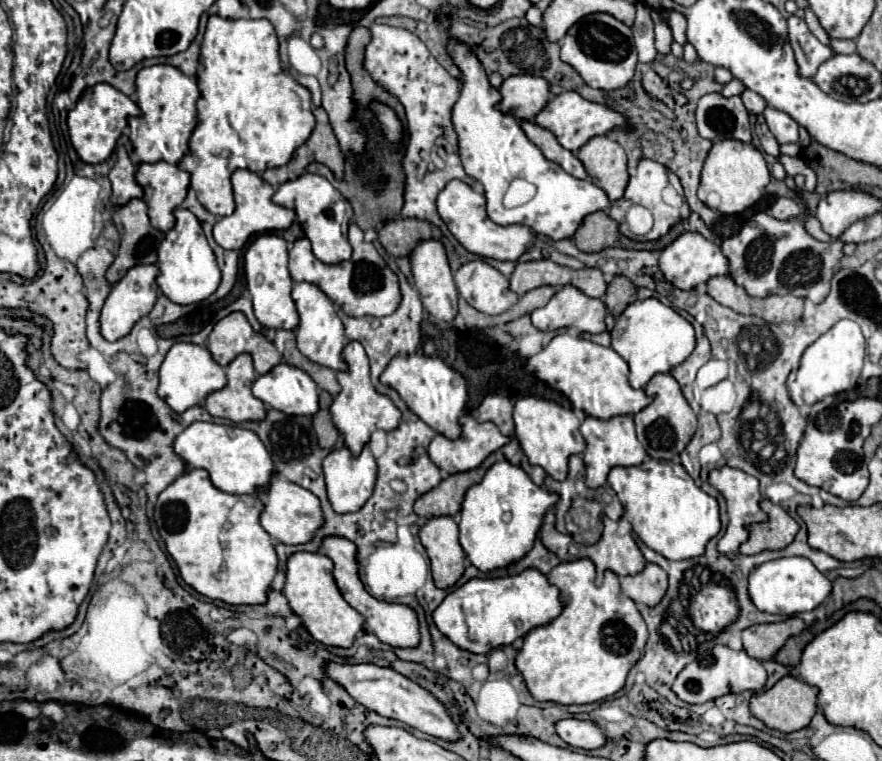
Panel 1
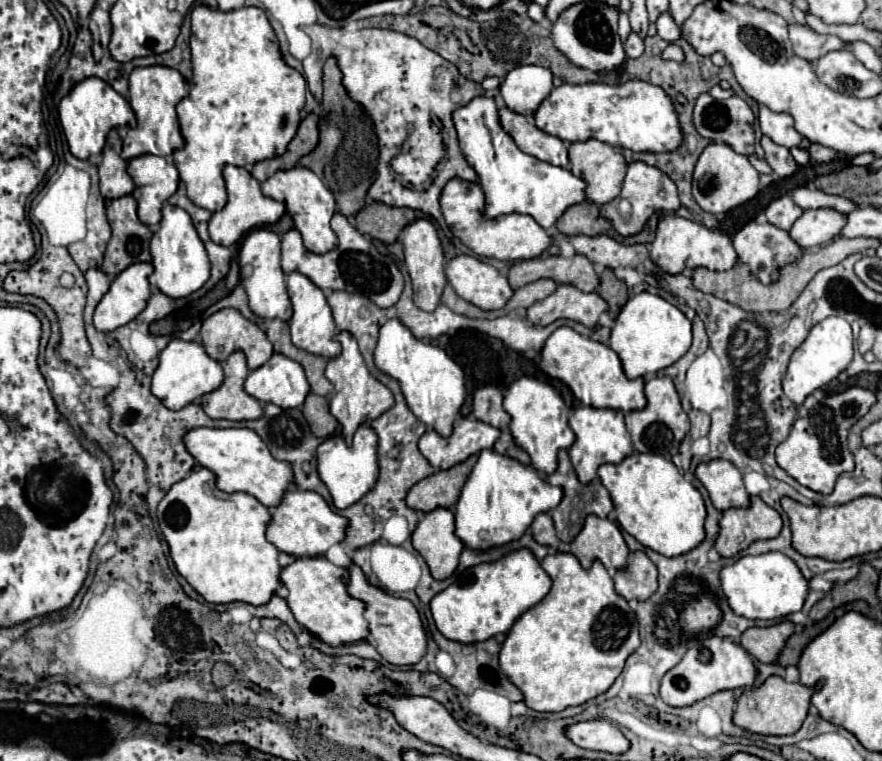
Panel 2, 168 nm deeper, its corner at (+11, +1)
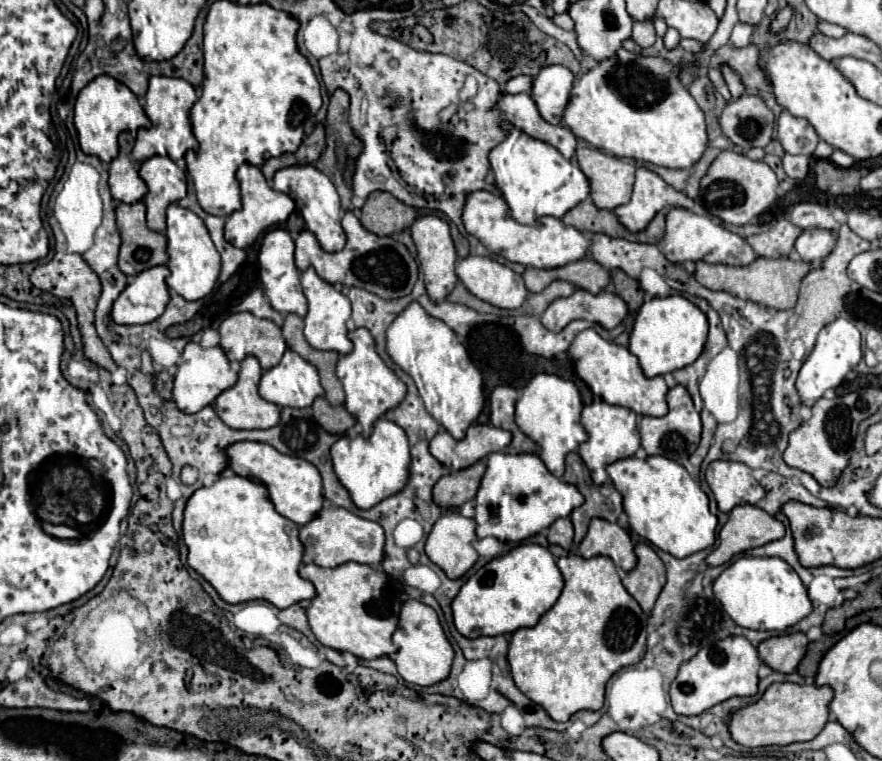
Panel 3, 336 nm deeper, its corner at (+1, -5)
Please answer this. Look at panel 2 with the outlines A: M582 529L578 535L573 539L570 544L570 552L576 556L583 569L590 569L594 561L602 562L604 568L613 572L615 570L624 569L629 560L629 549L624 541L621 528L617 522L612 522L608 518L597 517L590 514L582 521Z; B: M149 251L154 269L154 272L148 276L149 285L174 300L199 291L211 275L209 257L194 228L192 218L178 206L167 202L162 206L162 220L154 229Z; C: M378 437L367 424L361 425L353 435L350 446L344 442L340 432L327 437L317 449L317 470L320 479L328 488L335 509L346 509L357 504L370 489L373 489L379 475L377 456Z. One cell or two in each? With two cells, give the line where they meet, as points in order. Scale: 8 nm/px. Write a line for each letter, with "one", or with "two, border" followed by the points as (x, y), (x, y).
A: one
B: one
C: one

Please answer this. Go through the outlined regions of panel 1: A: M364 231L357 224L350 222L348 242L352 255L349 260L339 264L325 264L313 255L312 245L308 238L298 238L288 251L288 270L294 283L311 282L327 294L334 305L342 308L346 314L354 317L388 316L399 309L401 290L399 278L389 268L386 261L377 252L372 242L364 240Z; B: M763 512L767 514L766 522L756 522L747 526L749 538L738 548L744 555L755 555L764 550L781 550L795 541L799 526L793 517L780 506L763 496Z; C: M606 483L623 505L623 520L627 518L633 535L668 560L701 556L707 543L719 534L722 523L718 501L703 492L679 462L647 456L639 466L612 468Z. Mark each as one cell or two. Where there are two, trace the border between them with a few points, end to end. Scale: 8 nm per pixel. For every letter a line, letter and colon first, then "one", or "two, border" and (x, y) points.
A: one
B: one
C: one

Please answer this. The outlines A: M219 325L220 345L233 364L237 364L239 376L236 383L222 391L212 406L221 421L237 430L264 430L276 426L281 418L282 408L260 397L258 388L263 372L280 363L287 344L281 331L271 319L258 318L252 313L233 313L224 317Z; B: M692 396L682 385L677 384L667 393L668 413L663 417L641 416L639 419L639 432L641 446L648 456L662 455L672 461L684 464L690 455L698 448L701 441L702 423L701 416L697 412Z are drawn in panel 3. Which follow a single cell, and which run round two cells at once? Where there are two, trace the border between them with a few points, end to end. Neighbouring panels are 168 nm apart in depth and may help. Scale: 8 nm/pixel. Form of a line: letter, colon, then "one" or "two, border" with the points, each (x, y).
A: two, border (237, 364), (251, 354), (259, 362), (263, 371)
B: one

